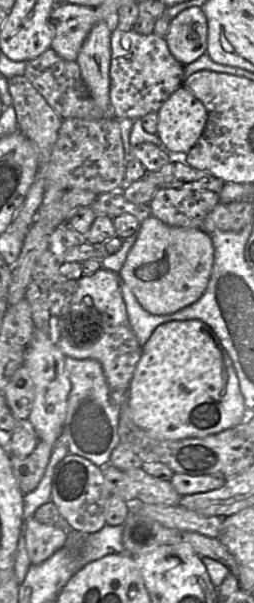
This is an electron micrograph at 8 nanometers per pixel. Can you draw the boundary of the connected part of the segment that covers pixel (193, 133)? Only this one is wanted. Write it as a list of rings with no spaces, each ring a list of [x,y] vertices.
[[[180,86],[157,111],[156,136],[167,152],[187,154],[202,135],[207,122],[203,104]]]

